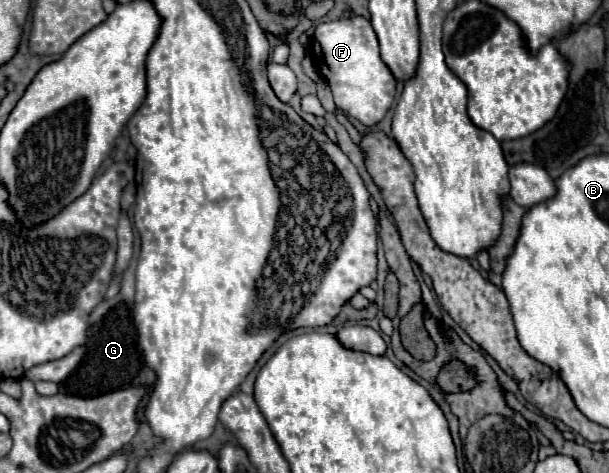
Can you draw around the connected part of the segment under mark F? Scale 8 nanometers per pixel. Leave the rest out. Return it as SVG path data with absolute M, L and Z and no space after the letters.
M348 16L316 26L312 38L312 60L322 78L330 84L336 106L366 128L376 126L396 98L396 80L380 58L378 38L370 20Z

